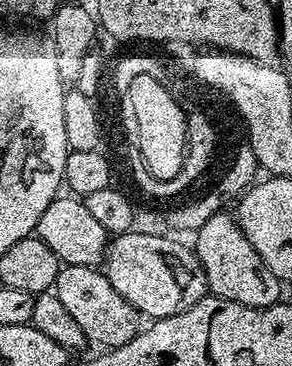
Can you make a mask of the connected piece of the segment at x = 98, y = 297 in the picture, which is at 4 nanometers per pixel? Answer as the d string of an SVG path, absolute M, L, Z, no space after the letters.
M78 265L64 266L60 270L59 276L55 278L53 290L59 296L61 305L67 310L70 322L79 326L90 342L92 339L95 343L104 343L102 346L107 349L120 347L129 341L133 341L133 337L138 335L141 330L141 324L139 324L141 311L139 307L132 304L126 296L119 293L112 283L107 280L106 274L102 270Z

